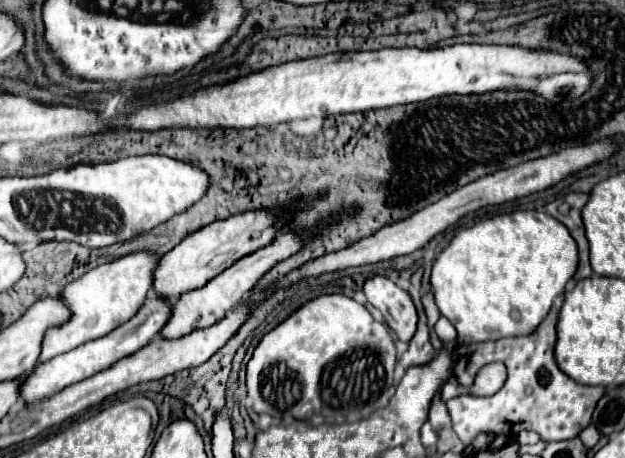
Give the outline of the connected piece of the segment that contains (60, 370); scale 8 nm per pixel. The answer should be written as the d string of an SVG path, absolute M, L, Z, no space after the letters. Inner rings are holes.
M150 295L146 299L146 303L140 307L140 311L128 321L124 323L122 327L116 327L114 331L110 331L108 335L100 337L100 339L94 339L94 341L88 341L68 353L62 353L38 367L34 367L34 371L30 373L30 377L26 379L26 383L22 385L22 391L20 391L20 399L30 405L32 401L36 399L44 399L44 397L50 397L58 391L62 391L64 387L72 385L72 383L78 383L82 379L88 379L88 375L94 375L94 373L100 373L108 367L112 367L112 363L124 359L126 355L132 355L136 353L140 347L144 347L146 343L150 343L150 339L154 335L158 335L162 331L162 327L166 325L166 321L170 319L170 309L172 309L172 303L160 295Z

